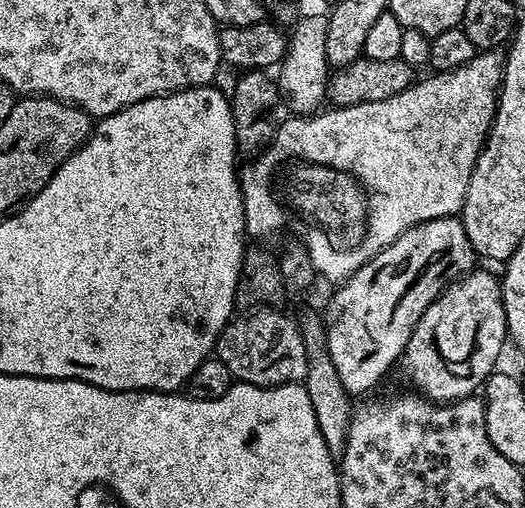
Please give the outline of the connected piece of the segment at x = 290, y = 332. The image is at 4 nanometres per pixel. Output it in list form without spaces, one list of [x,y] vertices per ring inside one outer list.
[[[255,308],[232,317],[226,328],[219,333],[213,354],[221,364],[225,364],[225,368],[229,368],[232,379],[248,382],[254,386],[299,384],[306,376],[305,341],[302,340],[296,319],[291,314],[290,316],[282,314],[279,308]]]

